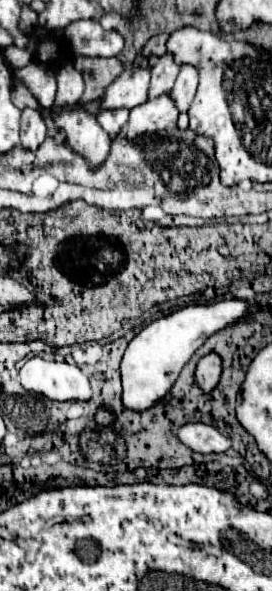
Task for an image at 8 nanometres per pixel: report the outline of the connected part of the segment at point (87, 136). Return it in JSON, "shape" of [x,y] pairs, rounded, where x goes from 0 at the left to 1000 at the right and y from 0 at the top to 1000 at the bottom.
{"shape":[[[305,183],[202,193],[202,210],[239,223],[254,250],[313,267],[327,284],[364,284],[408,254],[408,234],[371,220],[357,200]]]}

